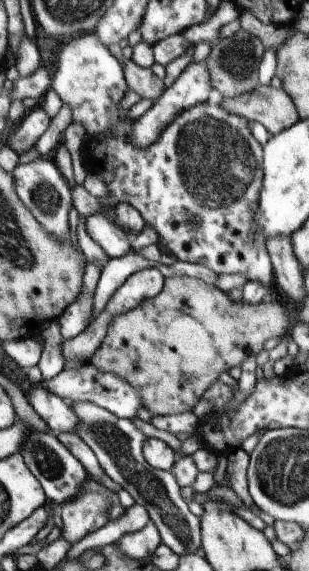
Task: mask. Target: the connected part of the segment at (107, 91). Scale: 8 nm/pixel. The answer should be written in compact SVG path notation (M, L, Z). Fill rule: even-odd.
M93 31L81 34L58 48L56 71L50 87L62 105L69 108L70 121L83 125L81 158L84 171L98 177L109 191L107 197L97 198L100 210L84 216L84 227L87 235L110 258L123 257L131 251L128 235L121 231L117 222L106 216L106 212L114 209L116 204L124 203L140 213L144 225L155 231L156 243L162 243L177 260L200 263L216 274L239 274L244 275L246 281L263 282L268 287L268 295L263 297L263 302L271 301L272 265L262 235L254 224L262 190L262 145L253 137L244 117L205 101L184 108L152 144L144 148L134 147L128 140L128 132L135 120L127 118L128 110L117 108L117 103L128 90L127 84L114 68L107 47L98 41ZM192 214L195 214L194 224L187 224Z

